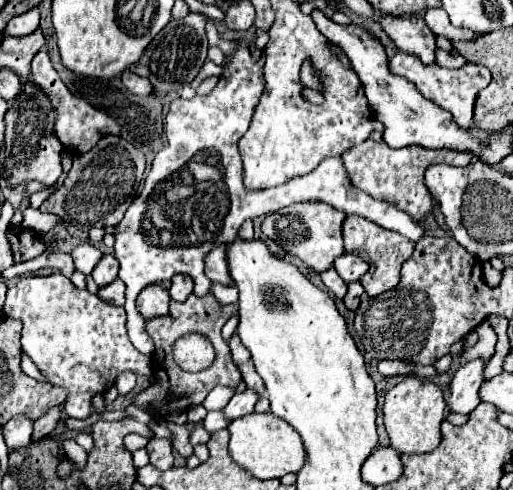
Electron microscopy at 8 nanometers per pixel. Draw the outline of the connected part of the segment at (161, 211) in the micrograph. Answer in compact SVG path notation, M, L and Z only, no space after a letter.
M242 38L236 42L238 42L238 48L234 50L234 54L230 58L224 60L224 64L222 64L224 70L220 74L220 82L208 96L196 96L192 100L176 98L170 104L170 112L166 116L168 146L156 154L152 168L150 168L150 174L146 178L144 190L134 198L124 220L118 224L114 256L118 256L118 262L120 262L118 278L126 284L124 308L128 314L128 334L130 334L132 344L138 348L138 352L142 352L146 356L152 356L154 342L144 328L146 320L140 314L132 314L136 310L134 302L136 302L136 296L140 294L140 290L152 282L160 282L160 280L168 280L176 274L184 274L184 276L190 276L194 280L194 294L196 296L210 292L212 282L204 274L204 256L214 246L222 246L222 244L232 242L234 236L238 234L238 228L248 218L256 218L262 214L274 214L280 208L286 208L286 206L296 204L296 202L324 202L324 204L334 206L346 214L360 214L360 216L368 218L370 222L374 222L386 230L394 230L394 232L410 238L412 242L418 242L420 238L424 238L422 224L416 222L410 214L406 214L404 210L398 210L390 202L370 198L366 192L352 186L340 156L338 158L324 158L316 170L312 170L310 174L298 176L298 178L294 178L282 186L263 190L246 190L244 188L238 140L248 130L254 114L254 106L258 104L258 100L264 92L262 66L264 66L266 54L264 54L264 50L258 50L252 40Z

